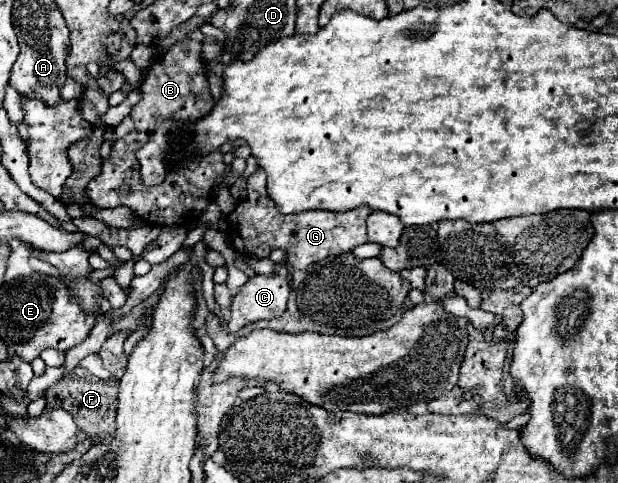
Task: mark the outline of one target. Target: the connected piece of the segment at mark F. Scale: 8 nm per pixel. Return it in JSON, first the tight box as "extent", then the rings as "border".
{"extent":[44,366,118,442],"border":[[[78,366],[72,370],[72,374],[68,374],[66,380],[62,380],[54,388],[46,390],[44,398],[46,398],[46,410],[64,408],[70,414],[74,414],[76,422],[92,438],[92,442],[110,442],[112,440],[112,436],[116,432],[114,414],[116,414],[116,406],[118,406],[118,380],[116,378],[102,380]]]}

